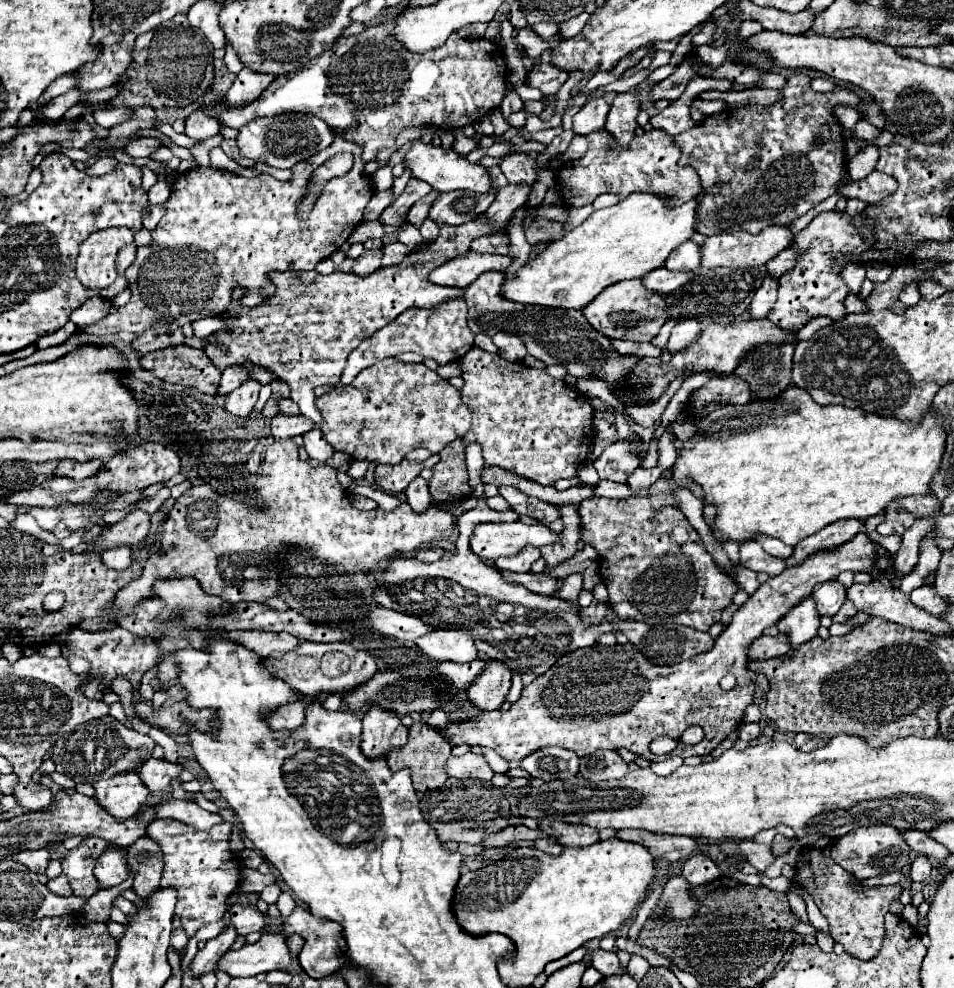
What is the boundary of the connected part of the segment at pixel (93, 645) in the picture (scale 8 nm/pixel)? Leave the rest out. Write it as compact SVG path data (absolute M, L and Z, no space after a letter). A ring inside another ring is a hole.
M117 626L115 630L107 630L103 634L87 634L85 630L69 628L67 642L61 644L61 650L63 650L63 658L81 656L91 662L93 680L91 680L91 684L83 686L83 692L89 698L103 698L101 686L111 686L113 678L117 678L117 676L125 676L133 686L137 686L141 682L141 676L155 664L155 660L159 656L153 638L137 638L135 634L131 634L129 630L125 630L121 626ZM97 672L101 672L101 674L97 674Z

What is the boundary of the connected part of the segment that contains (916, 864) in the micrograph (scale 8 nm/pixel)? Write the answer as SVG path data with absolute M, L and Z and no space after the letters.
M917 856L915 860L913 860L913 864L911 864L911 872L909 872L909 876L911 876L911 880L913 882L923 882L929 874L931 874L931 862L929 862L929 858L927 856Z

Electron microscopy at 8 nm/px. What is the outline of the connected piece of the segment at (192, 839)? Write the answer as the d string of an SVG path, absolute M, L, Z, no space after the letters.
M153 820L147 826L145 836L155 840L163 852L163 876L159 888L175 888L177 890L177 916L187 932L187 936L195 936L195 932L207 924L217 922L225 914L227 896L239 886L241 868L229 850L231 826L221 822L211 830L195 830L177 820Z

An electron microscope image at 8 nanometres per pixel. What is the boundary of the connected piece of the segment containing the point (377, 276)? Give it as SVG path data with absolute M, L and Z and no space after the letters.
M479 216L467 224L461 224L461 226L443 224L441 236L435 242L427 244L419 252L407 254L401 264L379 268L375 274L371 274L367 278L359 278L351 272L347 272L347 274L345 272L333 272L329 276L323 276L317 270L311 270L311 272L293 272L293 270L269 272L269 280L275 284L275 294L265 298L259 306L247 308L241 304L245 288L237 286L233 290L233 300L229 304L229 310L225 310L221 314L223 318L237 318L237 322L231 328L217 330L213 334L217 338L217 342L207 344L203 348L203 352L215 364L215 368L219 372L223 372L227 366L235 366L235 364L243 364L243 362L251 362L251 364L257 364L257 366L271 370L277 378L285 380L291 386L291 400L299 406L299 412L319 424L319 410L315 410L315 404L309 404L311 398L315 398L313 388L339 382L343 368L347 364L347 356L361 344L361 340L373 336L377 330L381 330L391 320L395 320L401 312L405 312L409 308L439 306L439 302L445 302L447 298L463 296L465 290L451 290L447 286L435 286L435 284L427 282L427 276L431 274L431 270L435 270L437 266L455 258L457 254L467 254L469 244L475 238L479 238L483 234L493 234L493 232L495 230L491 228L491 224L483 216Z

